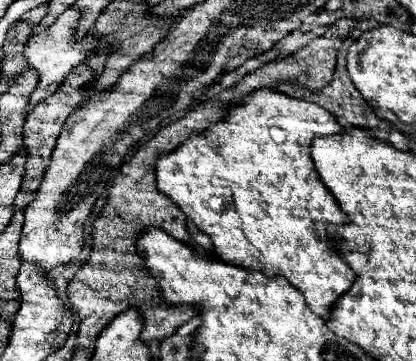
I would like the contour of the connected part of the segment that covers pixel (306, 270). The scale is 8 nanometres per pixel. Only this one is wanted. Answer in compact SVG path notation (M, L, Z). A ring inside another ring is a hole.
M262 87L262 89L254 89L250 93L250 99L244 101L244 103L236 103L232 105L228 111L224 111L222 119L212 123L208 129L200 131L200 133L192 133L182 145L178 145L174 151L170 153L164 153L158 157L156 161L156 183L158 183L158 191L164 193L168 199L172 199L182 211L184 215L202 231L206 233L212 243L214 243L214 251L228 263L232 265L242 265L246 269L264 269L264 273L268 275L282 275L286 277L296 289L302 291L302 295L306 297L306 303L308 307L328 319L328 313L330 313L330 307L336 303L336 299L348 291L348 287L352 285L354 281L354 271L342 261L342 257L338 255L338 251L332 247L332 241L328 243L328 225L342 225L342 223L348 223L348 217L344 215L344 211L338 207L334 195L324 187L324 183L318 179L318 173L314 169L314 163L312 163L312 157L310 157L310 139L312 137L318 137L318 135L332 135L332 133L338 133L342 131L342 127L336 123L336 119L320 105L316 103L308 103L304 99L296 99L296 97L290 97L286 93L280 93L278 89L272 89L272 87Z

